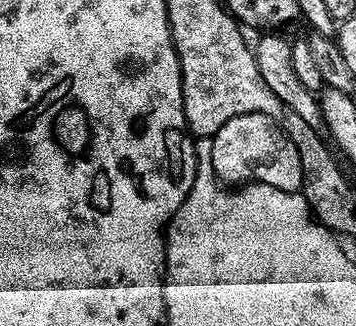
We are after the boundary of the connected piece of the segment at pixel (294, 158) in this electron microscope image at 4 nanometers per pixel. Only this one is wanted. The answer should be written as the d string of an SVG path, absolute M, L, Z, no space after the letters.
M241 114L232 117L211 136L214 175L228 187L249 182L272 185L282 192L299 192L303 185L303 161L300 151L278 123L263 114Z

